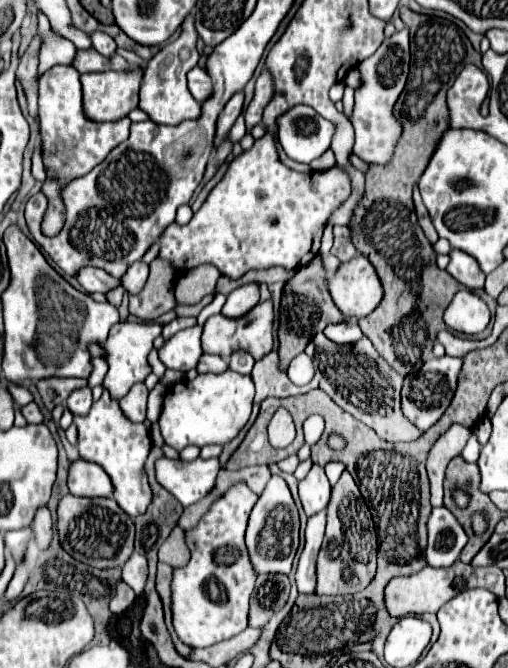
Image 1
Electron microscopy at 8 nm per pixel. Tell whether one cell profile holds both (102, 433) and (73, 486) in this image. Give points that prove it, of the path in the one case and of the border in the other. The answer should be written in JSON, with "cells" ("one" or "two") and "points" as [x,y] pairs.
{"cells":"two","points":[[80,458],[84,461],[97,463],[104,469],[113,487],[112,498]]}

